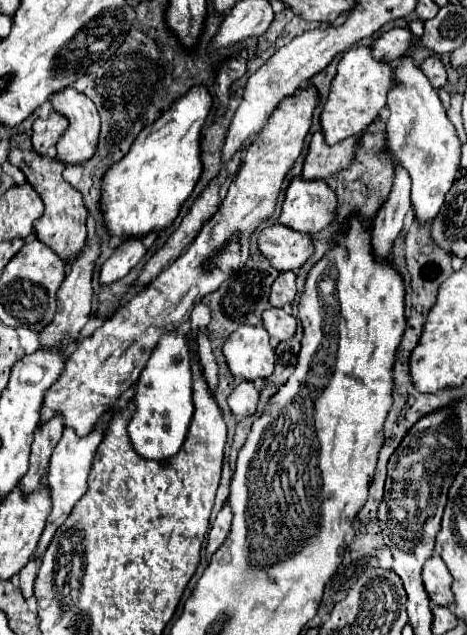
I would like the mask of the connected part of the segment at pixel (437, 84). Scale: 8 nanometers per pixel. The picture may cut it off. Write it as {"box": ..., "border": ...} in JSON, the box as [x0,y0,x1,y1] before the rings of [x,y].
{"box":[422,56,446,88],"border":[[[430,56],[422,62],[422,72],[428,76],[430,84],[434,88],[442,88],[446,84],[446,70],[444,70],[444,64],[436,58],[436,56]]]}

